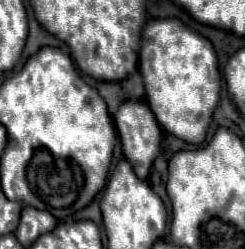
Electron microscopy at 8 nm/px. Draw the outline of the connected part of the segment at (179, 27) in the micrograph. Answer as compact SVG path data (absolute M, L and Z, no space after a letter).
M152 19L146 23L142 31L140 73L144 77L146 101L152 107L152 113L156 115L160 127L172 133L174 137L184 139L186 143L200 145L206 139L212 113L220 99L220 71L212 43L206 37L198 35L196 31L188 29L180 19Z

